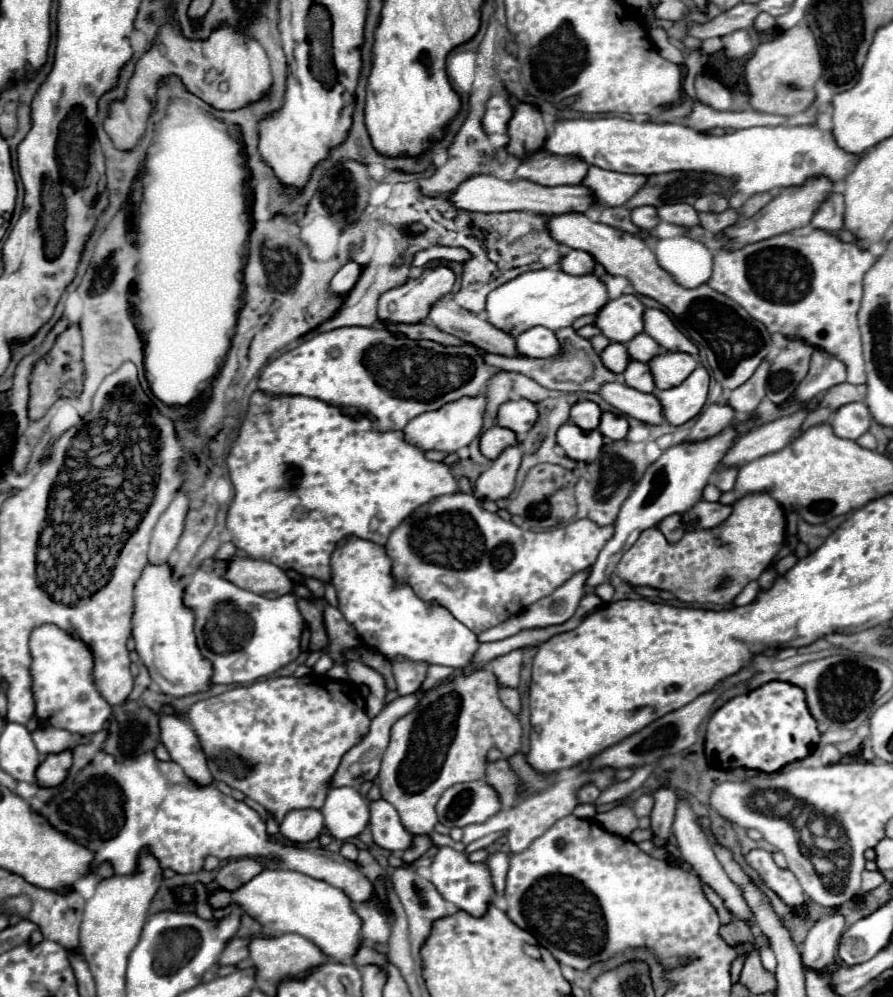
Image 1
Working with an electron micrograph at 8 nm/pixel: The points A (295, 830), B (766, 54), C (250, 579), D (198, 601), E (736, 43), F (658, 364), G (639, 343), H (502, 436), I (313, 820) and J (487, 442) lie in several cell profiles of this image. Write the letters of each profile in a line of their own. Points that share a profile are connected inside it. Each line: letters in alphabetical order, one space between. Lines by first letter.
A I
B
C
D
E
F
G
H J

